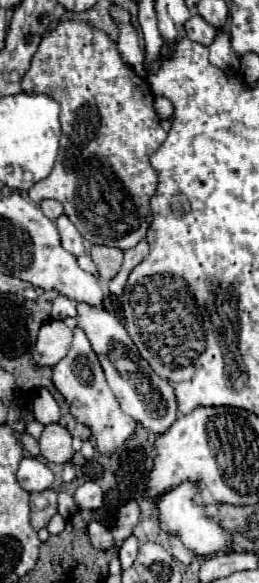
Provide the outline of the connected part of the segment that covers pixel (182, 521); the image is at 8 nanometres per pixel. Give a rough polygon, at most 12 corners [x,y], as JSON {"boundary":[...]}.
{"boundary":[[182,483],[156,503],[156,517],[194,555],[228,549],[230,533],[192,499]]}

